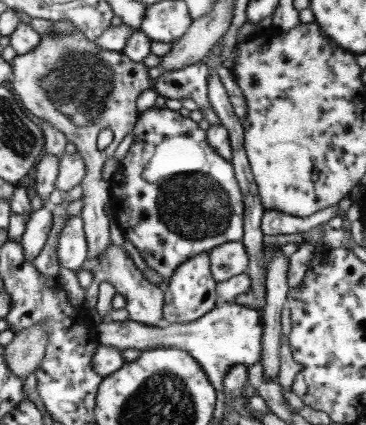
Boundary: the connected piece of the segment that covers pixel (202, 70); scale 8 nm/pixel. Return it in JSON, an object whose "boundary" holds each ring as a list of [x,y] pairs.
{"boundary":[[[199,61],[179,70],[165,71],[154,81],[153,88],[167,99],[191,98],[203,114],[212,108],[209,98],[210,78],[210,66]]]}

